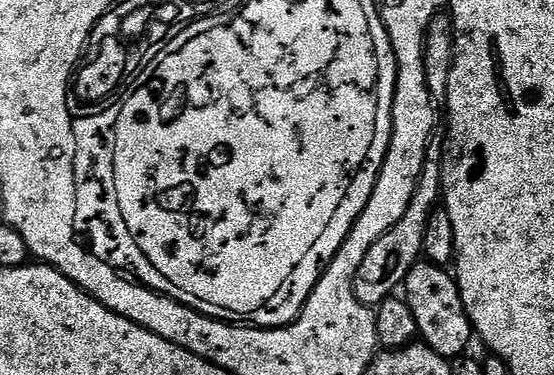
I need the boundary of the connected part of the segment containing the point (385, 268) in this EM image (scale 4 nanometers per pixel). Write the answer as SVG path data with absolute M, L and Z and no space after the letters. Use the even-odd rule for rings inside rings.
M430 141L429 149L425 152L425 163L415 188L415 196L411 196L411 204L407 204L407 212L403 212L403 220L395 224L363 256L363 264L359 264L357 275L353 277L353 291L364 306L376 308L385 298L394 293L393 290L404 283L409 269L416 266L422 257L421 245L423 232L427 232L427 220L438 205L441 193L441 152L440 141Z

